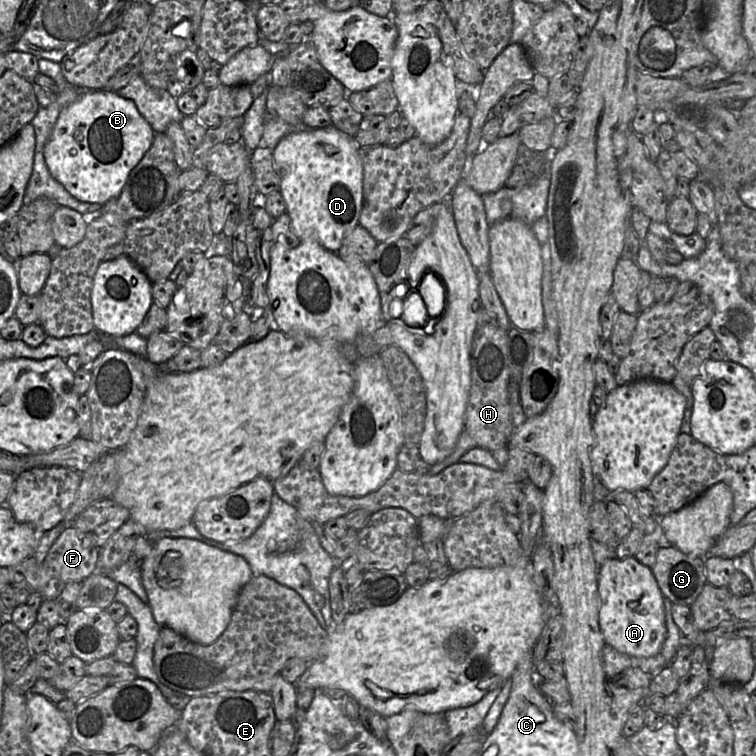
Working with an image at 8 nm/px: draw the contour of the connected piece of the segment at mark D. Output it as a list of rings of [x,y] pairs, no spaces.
[[[333,125],[289,133],[273,149],[273,160],[293,232],[300,239],[314,238],[327,251],[337,252],[344,238],[359,225],[363,207],[363,165],[354,137]]]

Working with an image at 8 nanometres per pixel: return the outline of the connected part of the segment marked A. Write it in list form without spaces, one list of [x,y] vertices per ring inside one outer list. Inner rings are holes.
[[[635,557],[611,558],[598,568],[599,626],[605,644],[636,658],[656,656],[666,639],[664,595],[652,569]]]

